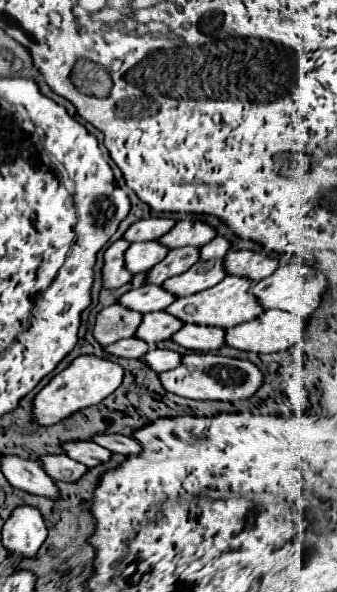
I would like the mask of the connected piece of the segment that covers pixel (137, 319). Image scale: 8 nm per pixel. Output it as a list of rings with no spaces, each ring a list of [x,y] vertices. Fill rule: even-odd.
[[[115,303],[111,307],[105,307],[97,315],[93,335],[101,345],[111,345],[119,339],[133,337],[141,325],[141,319],[143,319],[143,313]]]

